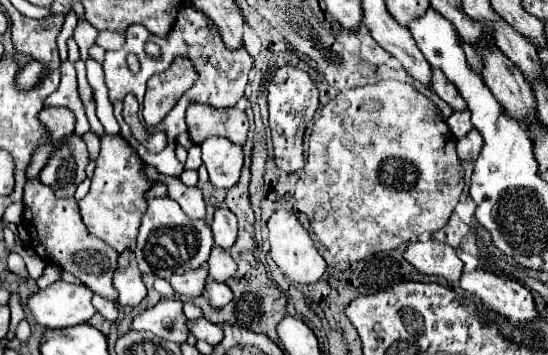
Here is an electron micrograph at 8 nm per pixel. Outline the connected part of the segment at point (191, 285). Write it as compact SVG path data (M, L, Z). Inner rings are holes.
M197 268L185 274L173 274L173 278L169 278L171 286L175 288L175 294L179 296L187 296L187 298L195 298L203 292L205 282L207 282L207 268Z

